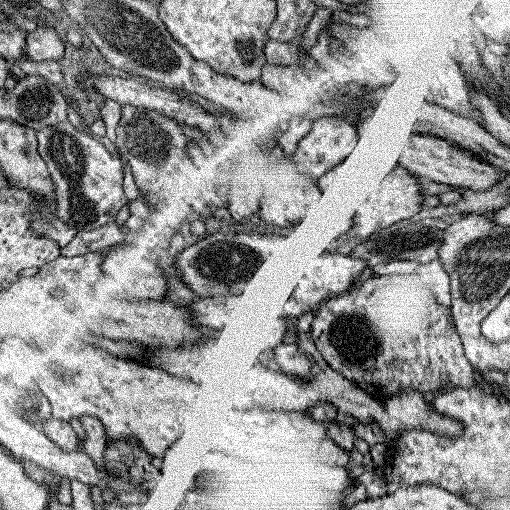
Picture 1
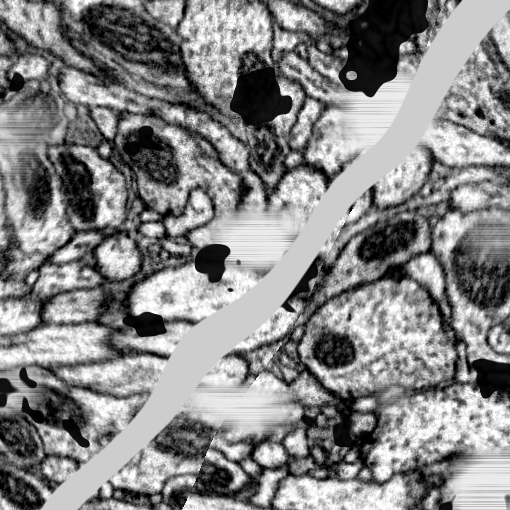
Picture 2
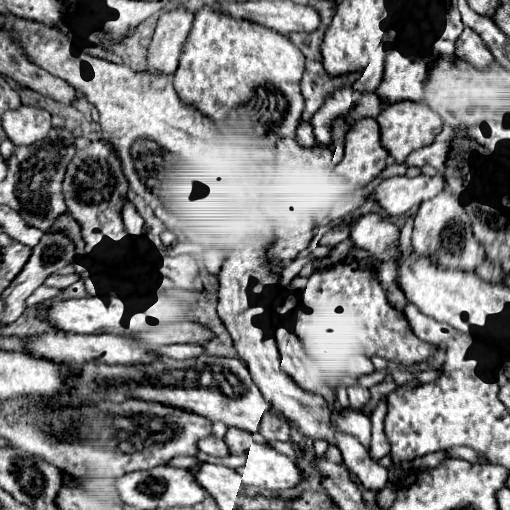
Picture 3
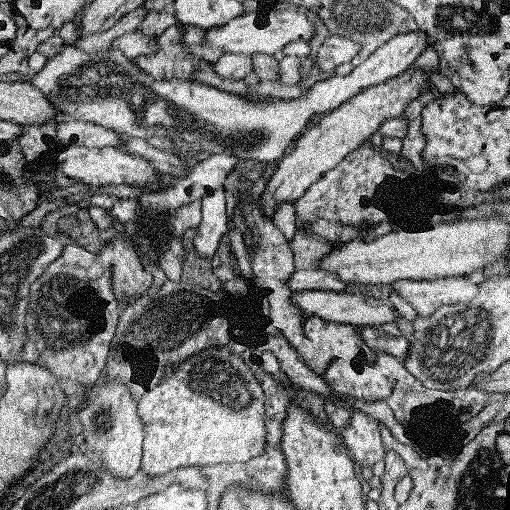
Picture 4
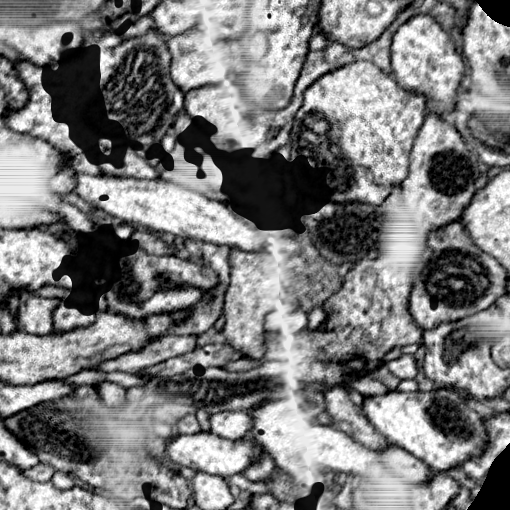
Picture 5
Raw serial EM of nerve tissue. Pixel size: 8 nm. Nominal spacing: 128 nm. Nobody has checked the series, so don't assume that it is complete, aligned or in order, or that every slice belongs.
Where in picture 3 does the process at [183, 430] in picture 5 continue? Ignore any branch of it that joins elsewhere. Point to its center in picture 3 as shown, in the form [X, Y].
[237, 440]

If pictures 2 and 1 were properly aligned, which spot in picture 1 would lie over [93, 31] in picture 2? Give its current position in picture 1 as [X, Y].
[83, 17]

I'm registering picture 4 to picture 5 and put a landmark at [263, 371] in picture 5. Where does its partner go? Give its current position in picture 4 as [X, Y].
[206, 143]

